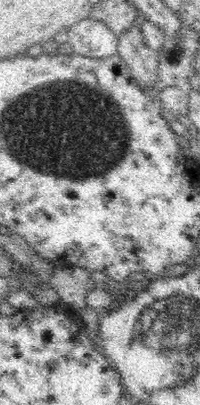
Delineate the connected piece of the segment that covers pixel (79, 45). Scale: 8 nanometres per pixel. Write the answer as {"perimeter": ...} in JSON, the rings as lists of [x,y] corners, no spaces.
{"perimeter":[[[88,17],[74,24],[67,33],[72,54],[102,59],[117,54],[118,37],[100,20]]]}

